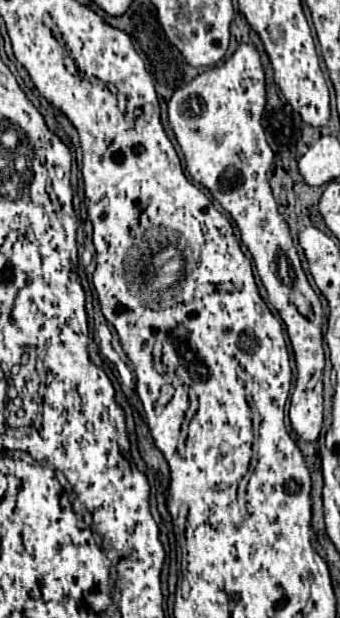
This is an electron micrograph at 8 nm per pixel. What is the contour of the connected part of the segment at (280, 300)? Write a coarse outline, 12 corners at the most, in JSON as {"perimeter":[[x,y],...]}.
{"perimeter":[[254,43],[172,95],[188,173],[232,215],[324,421],[322,305],[272,197]]}

